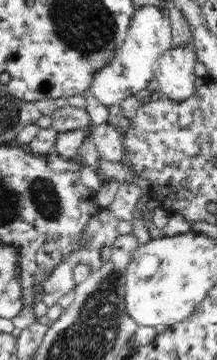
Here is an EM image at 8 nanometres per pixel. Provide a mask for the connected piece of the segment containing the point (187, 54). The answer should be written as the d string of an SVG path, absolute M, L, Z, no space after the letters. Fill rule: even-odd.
M177 46L166 51L155 63L156 88L173 101L185 101L195 93L195 63L193 49Z

